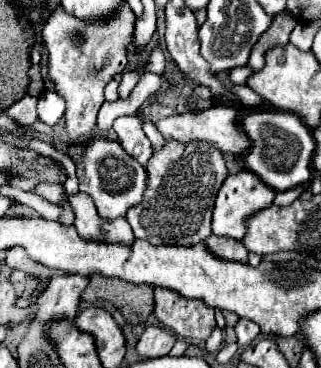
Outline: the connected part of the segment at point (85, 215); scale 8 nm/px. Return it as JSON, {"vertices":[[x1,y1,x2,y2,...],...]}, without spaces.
{"vertices":[[77,192,67,196,67,202,75,214,75,228,81,238,99,238,99,240,115,240,123,238,123,242,131,242,131,226,127,220,123,222,103,222,99,214,95,214,95,204,87,194]]}

